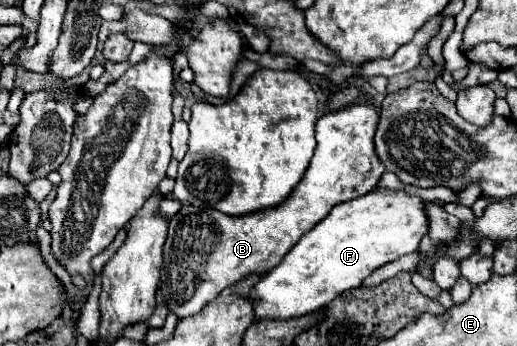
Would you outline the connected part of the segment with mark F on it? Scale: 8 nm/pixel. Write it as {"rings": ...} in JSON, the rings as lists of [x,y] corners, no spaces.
{"rings":[[[376,186],[370,194],[362,198],[354,198],[348,202],[342,202],[332,208],[332,212],[318,222],[308,234],[304,234],[298,244],[284,256],[284,260],[270,270],[270,274],[264,274],[262,280],[252,290],[252,302],[254,312],[258,318],[298,318],[304,314],[310,314],[318,308],[328,306],[338,294],[358,288],[372,270],[396,260],[402,254],[416,252],[420,246],[420,240],[428,234],[428,214],[426,206],[430,202],[412,196],[404,190],[390,190]]]}

